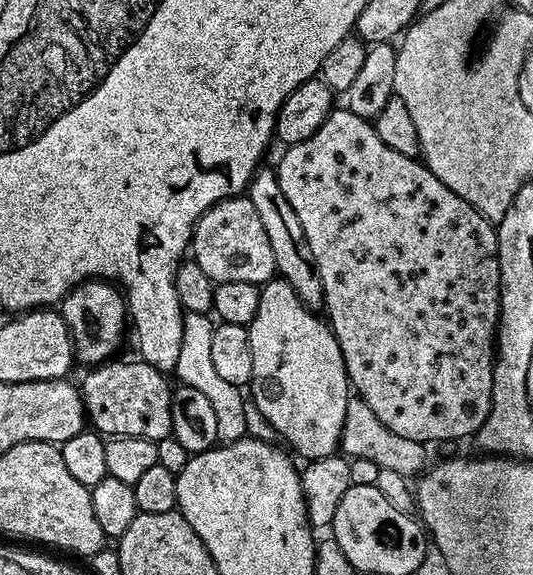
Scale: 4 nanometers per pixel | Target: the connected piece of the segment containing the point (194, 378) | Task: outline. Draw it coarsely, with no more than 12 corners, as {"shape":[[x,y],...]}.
{"shape":[[184,315],[173,372],[201,390],[217,417],[217,441],[247,436],[243,388],[217,375],[215,324]]}

